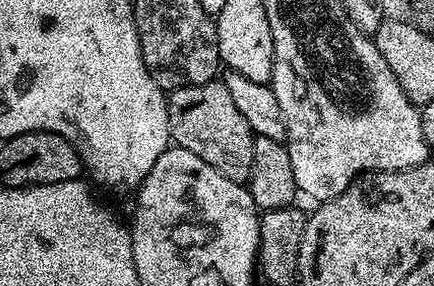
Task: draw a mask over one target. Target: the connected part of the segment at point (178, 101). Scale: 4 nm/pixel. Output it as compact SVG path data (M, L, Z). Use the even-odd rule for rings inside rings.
M213 80L203 85L177 88L169 93L168 133L177 146L192 152L200 160L238 183L247 181L253 168L253 140L255 134L235 107L229 89L223 81Z

